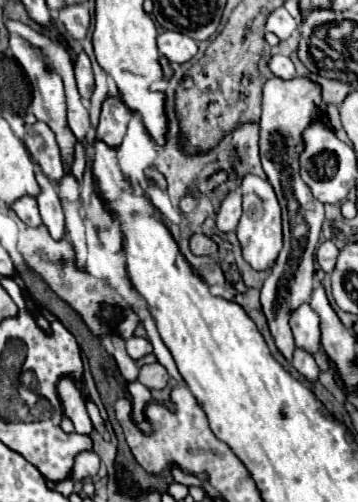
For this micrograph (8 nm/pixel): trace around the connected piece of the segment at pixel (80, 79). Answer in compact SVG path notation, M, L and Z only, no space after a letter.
M81 51L75 63L75 79L77 79L77 89L81 97L91 97L93 93L93 71L91 71L91 63L89 57Z

